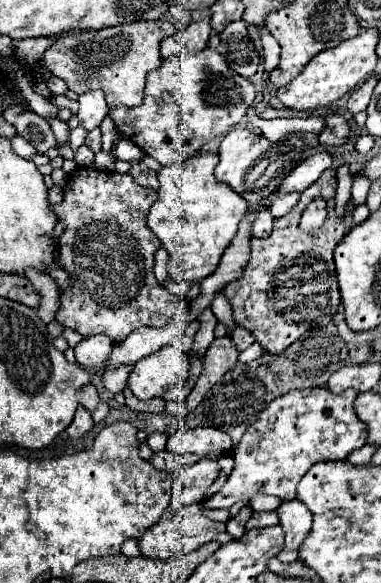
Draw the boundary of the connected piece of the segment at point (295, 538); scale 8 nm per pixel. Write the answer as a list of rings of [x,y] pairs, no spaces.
[[[300,500],[282,502],[276,512],[280,516],[280,526],[284,528],[284,534],[286,534],[286,544],[284,544],[284,550],[278,554],[278,560],[282,564],[292,564],[298,560],[300,544],[310,532],[312,514]]]

